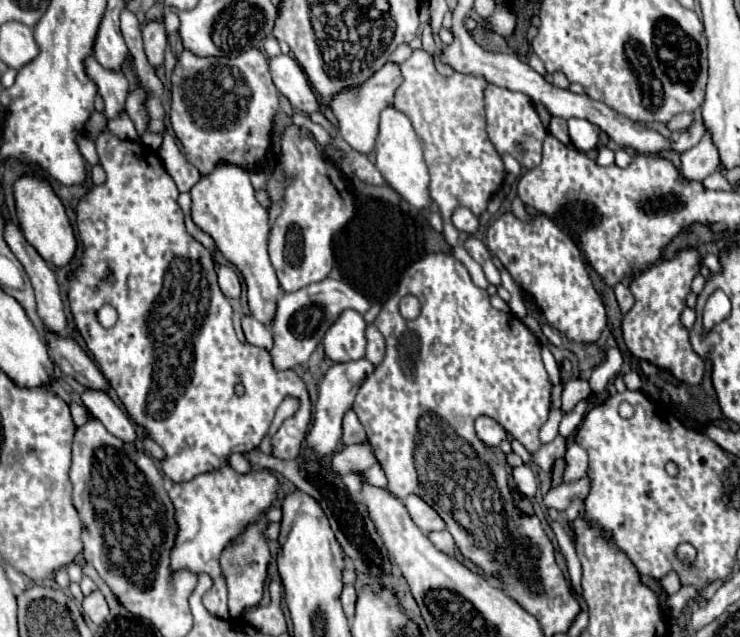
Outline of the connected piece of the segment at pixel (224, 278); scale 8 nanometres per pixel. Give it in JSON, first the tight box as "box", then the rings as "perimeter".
{"box":[218,266,242,300],"perimeter":[[[222,266],[218,270],[218,284],[220,284],[220,290],[224,292],[226,298],[230,298],[230,300],[238,300],[240,298],[240,290],[242,290],[240,278],[232,268]]]}

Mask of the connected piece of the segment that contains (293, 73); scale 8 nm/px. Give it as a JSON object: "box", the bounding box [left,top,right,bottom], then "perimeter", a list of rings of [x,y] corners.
{"box":[268,54,320,114],"perimeter":[[[280,54],[276,58],[268,58],[268,68],[274,80],[274,86],[282,96],[288,98],[294,110],[302,110],[306,114],[318,112],[320,102],[316,100],[316,94],[304,76],[298,62],[286,54]]]}

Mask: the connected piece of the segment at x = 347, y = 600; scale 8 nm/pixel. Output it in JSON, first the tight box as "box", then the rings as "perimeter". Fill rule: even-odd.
{"box":[342,584,356,618],"perimeter":[[[348,584],[348,586],[344,586],[344,590],[342,590],[342,608],[344,608],[344,612],[346,612],[346,616],[348,618],[352,618],[354,616],[354,604],[356,604],[356,588],[352,586],[352,584]]]}

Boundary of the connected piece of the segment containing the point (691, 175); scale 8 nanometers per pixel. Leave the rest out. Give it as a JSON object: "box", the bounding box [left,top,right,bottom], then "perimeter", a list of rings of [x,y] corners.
{"box":[680,134,720,182],"perimeter":[[[704,134],[698,146],[680,154],[680,174],[686,180],[702,182],[708,174],[716,172],[720,164],[720,156],[716,154],[716,146],[712,146],[712,138]]]}

